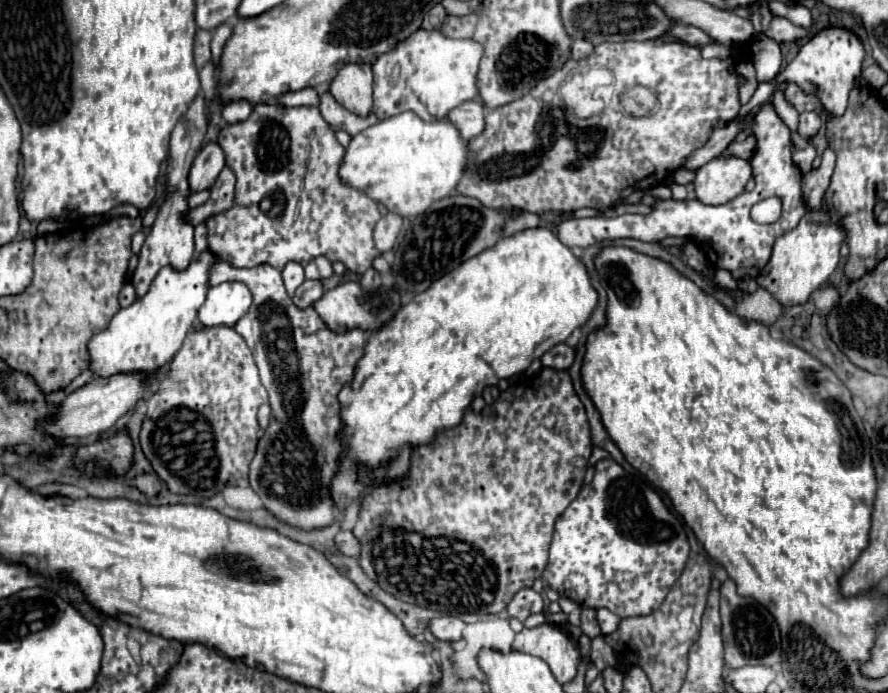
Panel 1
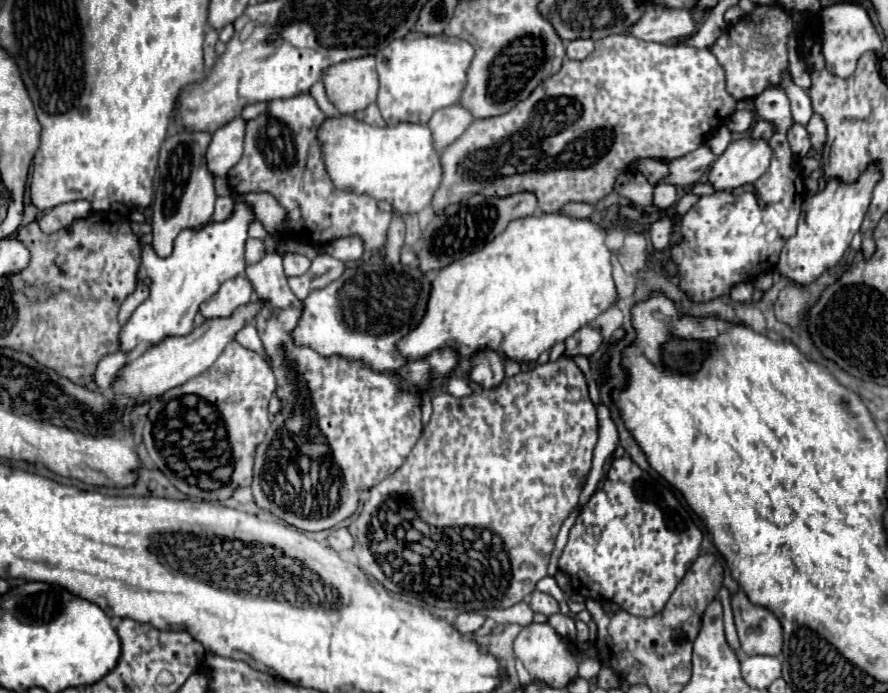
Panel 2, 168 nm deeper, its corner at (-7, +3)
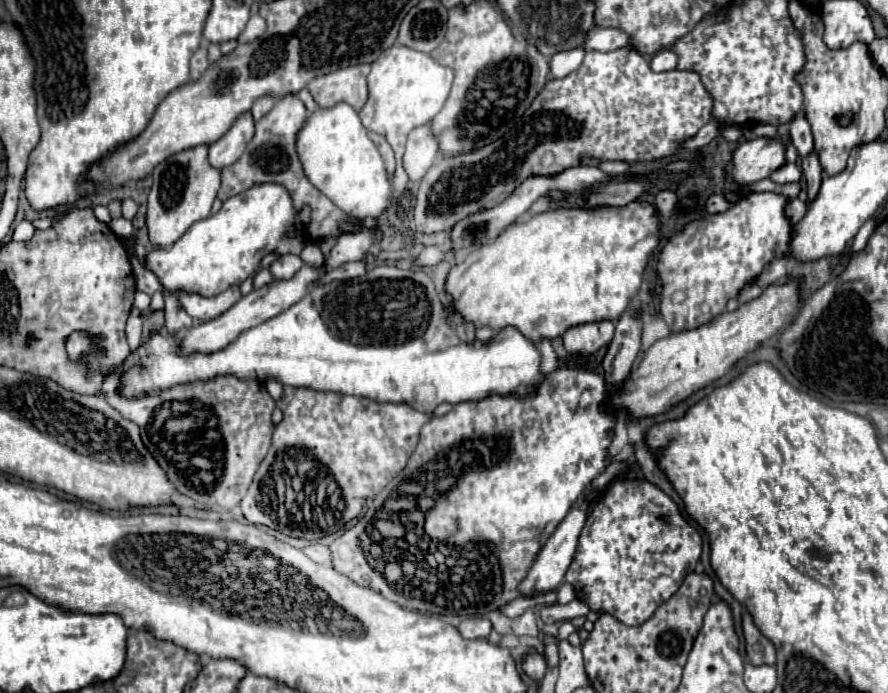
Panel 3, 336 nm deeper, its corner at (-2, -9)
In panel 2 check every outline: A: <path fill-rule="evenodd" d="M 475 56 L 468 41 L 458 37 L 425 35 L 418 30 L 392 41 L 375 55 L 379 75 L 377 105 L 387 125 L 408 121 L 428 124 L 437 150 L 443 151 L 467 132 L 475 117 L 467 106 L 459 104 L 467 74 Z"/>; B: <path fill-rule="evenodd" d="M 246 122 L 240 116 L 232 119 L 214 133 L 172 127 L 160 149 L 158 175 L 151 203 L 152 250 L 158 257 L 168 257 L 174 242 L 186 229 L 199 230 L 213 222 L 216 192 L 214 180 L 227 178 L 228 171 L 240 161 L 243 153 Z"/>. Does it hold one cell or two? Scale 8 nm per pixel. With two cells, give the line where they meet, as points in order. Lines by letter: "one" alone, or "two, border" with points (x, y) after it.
A: two, border (458, 103), (440, 108), (427, 123)
B: two, border (211, 134), (204, 158), (206, 168), (215, 177)

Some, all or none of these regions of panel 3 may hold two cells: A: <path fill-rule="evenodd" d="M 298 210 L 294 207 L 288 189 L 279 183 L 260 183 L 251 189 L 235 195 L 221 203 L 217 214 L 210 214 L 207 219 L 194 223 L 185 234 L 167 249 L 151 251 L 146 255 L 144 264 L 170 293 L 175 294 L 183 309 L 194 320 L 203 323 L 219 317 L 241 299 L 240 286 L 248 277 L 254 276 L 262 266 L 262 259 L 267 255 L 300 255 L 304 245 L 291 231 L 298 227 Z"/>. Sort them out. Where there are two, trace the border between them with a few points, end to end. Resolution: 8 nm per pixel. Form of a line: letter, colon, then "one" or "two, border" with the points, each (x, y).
A: two, border (239, 286), (229, 286), (212, 296), (186, 292), (183, 289), (175, 294)

